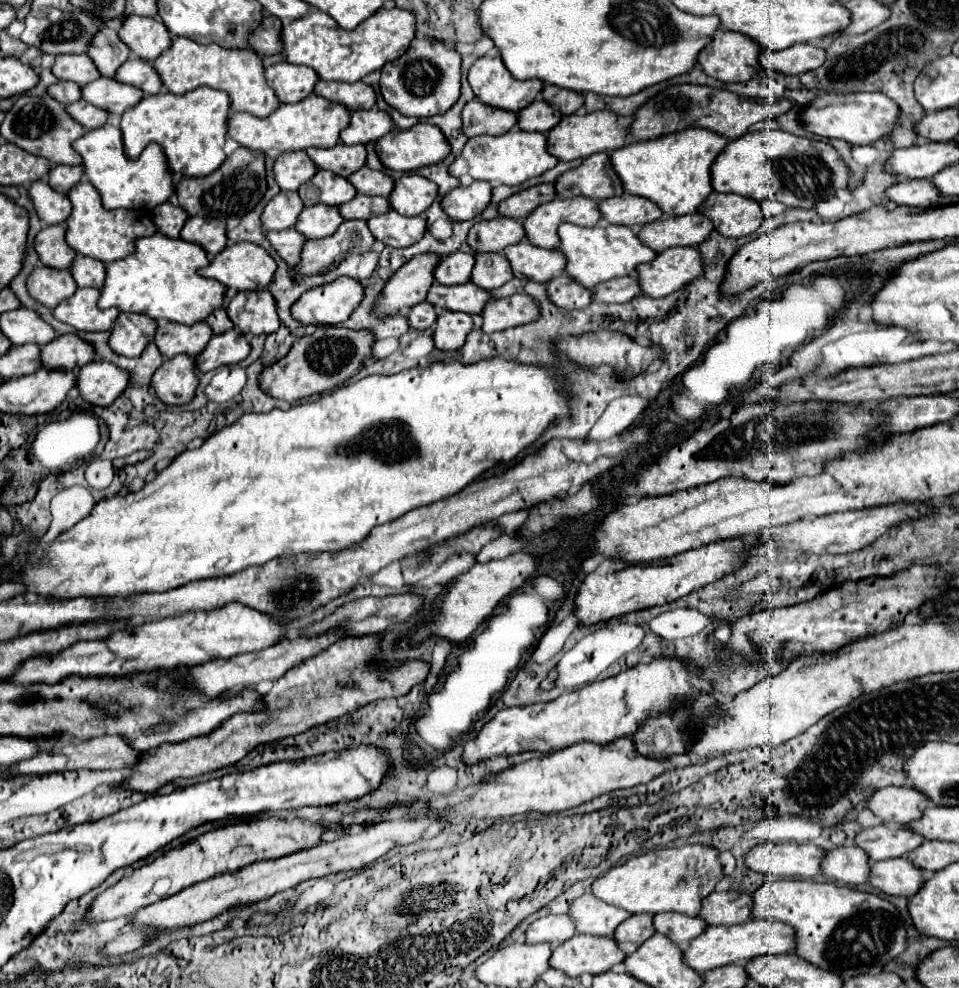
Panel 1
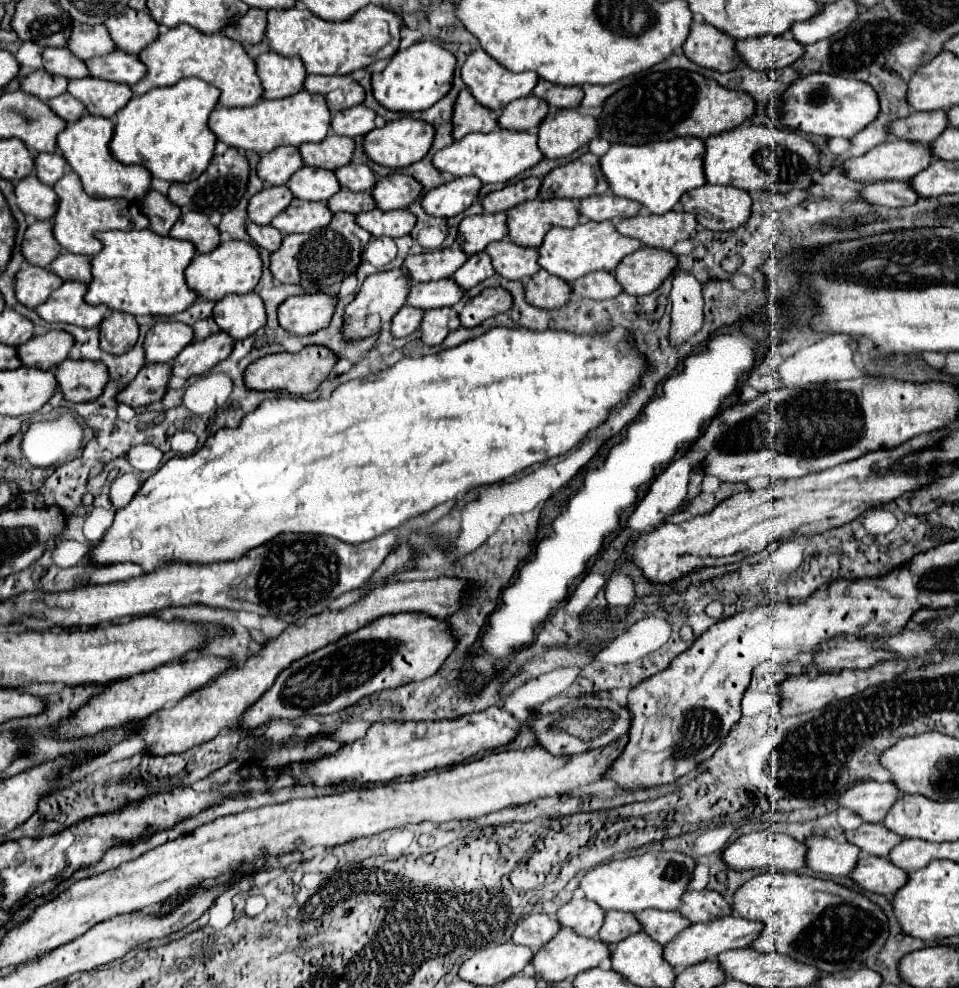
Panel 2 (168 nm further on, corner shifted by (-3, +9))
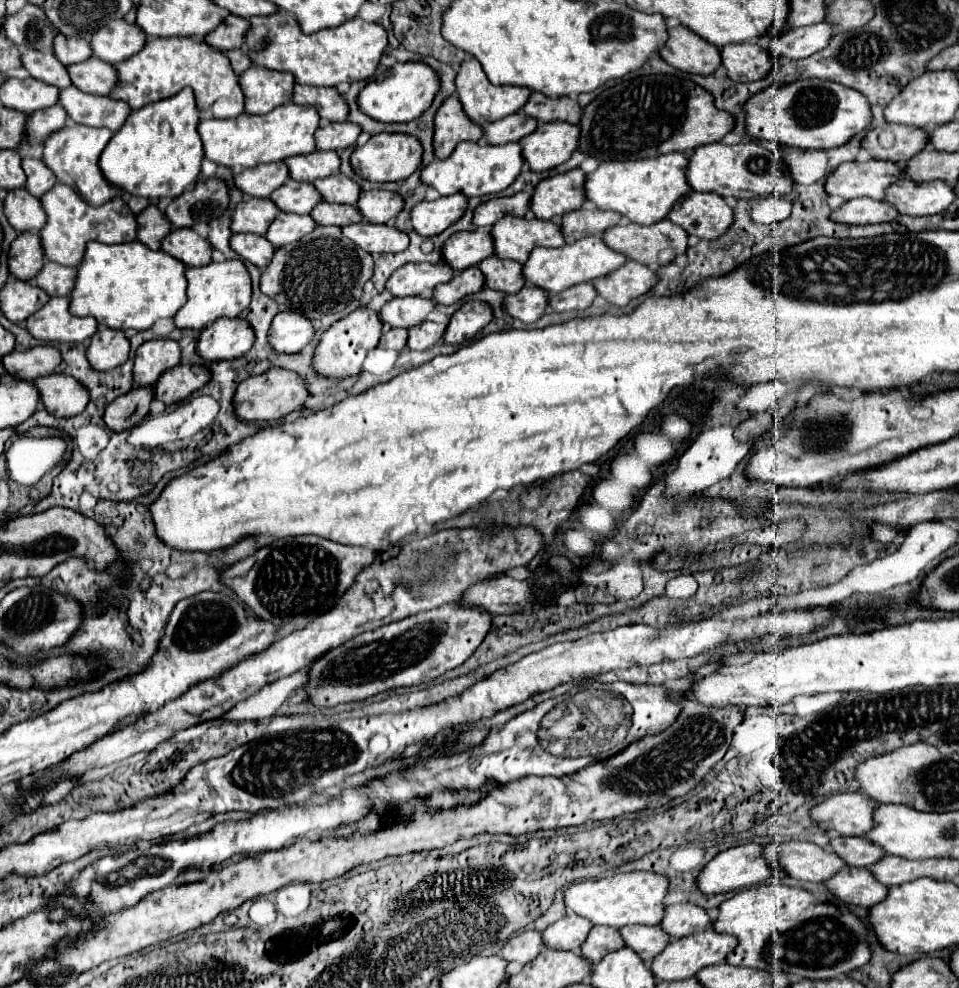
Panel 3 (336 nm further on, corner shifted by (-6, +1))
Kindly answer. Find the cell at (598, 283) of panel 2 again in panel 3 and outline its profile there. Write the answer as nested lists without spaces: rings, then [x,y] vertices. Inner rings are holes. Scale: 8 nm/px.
[[[576,284],[574,288],[568,288],[566,292],[558,292],[550,296],[550,306],[556,312],[564,310],[586,310],[596,300],[598,292],[594,284]]]

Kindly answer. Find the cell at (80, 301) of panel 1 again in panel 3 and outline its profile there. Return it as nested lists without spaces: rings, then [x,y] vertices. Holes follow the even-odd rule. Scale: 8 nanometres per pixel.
[[[56,296],[26,320],[26,328],[34,338],[46,342],[84,342],[96,332],[98,322],[74,316],[70,312],[70,298]]]

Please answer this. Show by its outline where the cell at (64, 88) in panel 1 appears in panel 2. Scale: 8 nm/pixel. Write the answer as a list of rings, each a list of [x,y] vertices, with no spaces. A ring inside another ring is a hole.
[[[41,68],[41,70],[31,72],[25,78],[21,78],[21,90],[47,102],[49,98],[61,96],[67,90],[67,78],[53,76]]]

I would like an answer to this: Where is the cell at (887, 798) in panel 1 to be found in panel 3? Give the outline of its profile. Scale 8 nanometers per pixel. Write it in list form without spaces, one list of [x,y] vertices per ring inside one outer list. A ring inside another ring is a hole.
[[[862,792],[834,794],[814,806],[810,816],[814,824],[826,824],[844,836],[864,836],[874,824],[874,800]]]

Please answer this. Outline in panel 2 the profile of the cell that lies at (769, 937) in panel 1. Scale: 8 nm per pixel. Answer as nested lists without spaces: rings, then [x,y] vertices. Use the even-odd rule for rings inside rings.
[[[725,916],[715,922],[703,922],[703,924],[691,924],[685,928],[675,940],[665,944],[665,960],[675,968],[681,970],[691,964],[699,964],[703,960],[715,960],[721,952],[733,950],[733,948],[747,948],[763,930],[761,922],[751,922],[739,916]]]

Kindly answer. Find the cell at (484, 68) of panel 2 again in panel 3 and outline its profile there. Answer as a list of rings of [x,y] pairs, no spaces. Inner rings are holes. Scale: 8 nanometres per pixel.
[[[466,58],[458,70],[458,76],[456,76],[456,94],[464,106],[464,112],[470,116],[470,120],[474,120],[480,126],[486,126],[494,120],[500,120],[508,114],[518,112],[526,104],[526,100],[530,96],[530,88],[494,86],[494,84],[490,84],[490,80],[486,80],[482,64],[478,64],[476,58]]]

